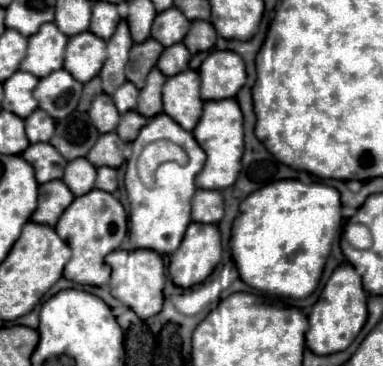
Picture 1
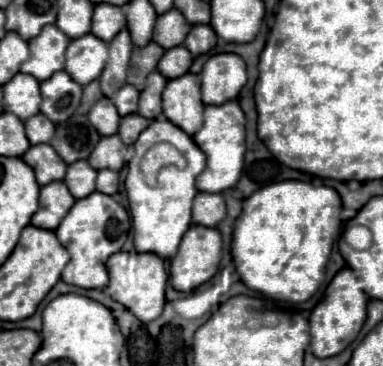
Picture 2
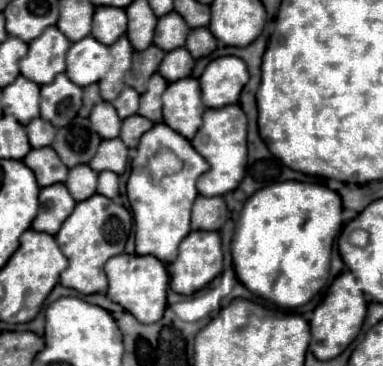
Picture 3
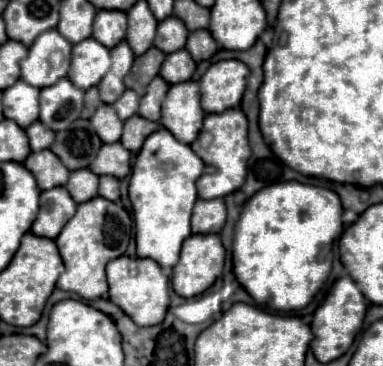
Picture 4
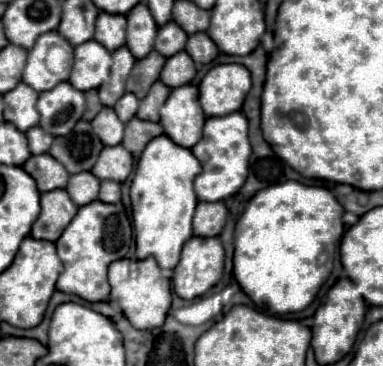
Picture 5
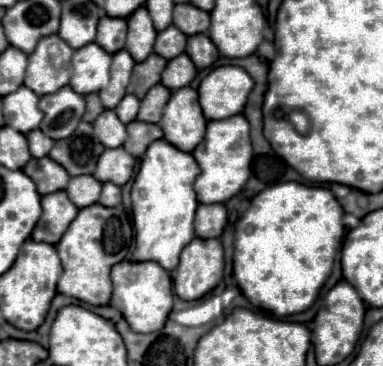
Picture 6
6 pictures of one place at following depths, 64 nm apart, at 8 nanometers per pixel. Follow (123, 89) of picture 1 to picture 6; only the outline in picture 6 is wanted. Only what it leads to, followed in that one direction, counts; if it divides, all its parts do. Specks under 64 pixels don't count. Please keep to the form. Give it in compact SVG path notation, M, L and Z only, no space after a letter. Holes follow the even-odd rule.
M124 96L124 100L114 108L114 112L118 114L118 118L124 122L124 124L130 124L132 120L136 120L136 114L138 114L138 108L140 108L140 102L136 96Z

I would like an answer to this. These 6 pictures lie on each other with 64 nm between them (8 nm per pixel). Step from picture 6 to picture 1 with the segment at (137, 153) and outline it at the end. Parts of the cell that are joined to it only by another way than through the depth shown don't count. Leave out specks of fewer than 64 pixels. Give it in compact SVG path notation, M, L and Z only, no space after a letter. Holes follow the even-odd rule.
M132 110L132 112L122 114L116 132L118 132L118 136L120 136L124 142L134 142L136 136L138 136L138 132L140 132L140 128L144 128L146 124L148 124L148 120L146 120L144 116L140 116L138 112Z

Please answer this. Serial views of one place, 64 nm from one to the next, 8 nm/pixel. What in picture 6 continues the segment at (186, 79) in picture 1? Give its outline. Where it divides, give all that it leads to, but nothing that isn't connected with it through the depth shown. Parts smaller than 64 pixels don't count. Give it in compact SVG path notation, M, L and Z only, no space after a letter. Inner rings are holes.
M190 86L180 88L180 92L172 92L164 108L160 128L164 130L166 142L182 152L192 152L206 134L206 120L200 112L198 92Z

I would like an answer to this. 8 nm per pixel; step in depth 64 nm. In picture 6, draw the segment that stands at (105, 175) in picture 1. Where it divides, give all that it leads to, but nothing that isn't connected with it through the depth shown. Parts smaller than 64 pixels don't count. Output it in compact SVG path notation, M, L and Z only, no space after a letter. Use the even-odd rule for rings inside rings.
M112 182L104 184L102 186L102 196L100 196L100 204L112 208L112 206L118 206L122 202L122 196L120 196L120 188Z

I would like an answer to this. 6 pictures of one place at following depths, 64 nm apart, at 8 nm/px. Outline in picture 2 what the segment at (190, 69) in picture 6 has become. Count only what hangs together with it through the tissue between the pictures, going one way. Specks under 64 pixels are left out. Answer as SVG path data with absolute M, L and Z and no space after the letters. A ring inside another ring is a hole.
M180 46L164 52L158 64L158 72L164 74L168 80L172 80L176 76L184 76L190 70L190 66L192 66L192 54L184 46Z

